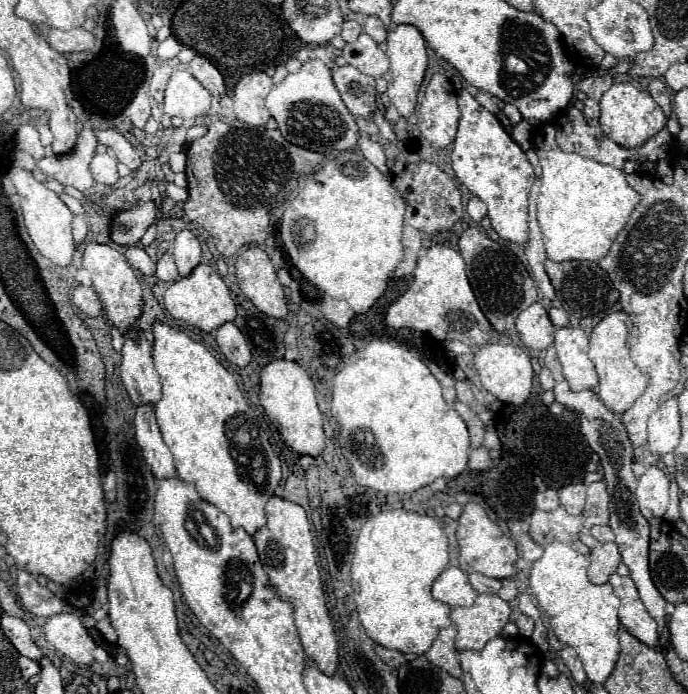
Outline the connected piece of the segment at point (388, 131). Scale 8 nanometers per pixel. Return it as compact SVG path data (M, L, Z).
M376 112L376 114L374 114L374 116L371 117L371 118L374 119L374 121L376 121L375 124L378 126L380 134L385 139L387 139L388 141L390 141L392 143L397 143L398 142L392 127L384 119L384 117L382 117L381 113Z

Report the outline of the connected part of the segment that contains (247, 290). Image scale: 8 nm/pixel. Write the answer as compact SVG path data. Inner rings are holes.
M248 247L236 259L236 279L242 293L266 315L286 317L286 293L276 277L276 269L260 247Z

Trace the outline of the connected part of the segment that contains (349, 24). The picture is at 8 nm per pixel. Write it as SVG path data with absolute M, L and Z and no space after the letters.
M344 21L344 29L342 29L342 39L346 41L346 43L352 43L352 41L356 41L356 37L360 35L360 31L362 31L362 27L356 23L356 21Z

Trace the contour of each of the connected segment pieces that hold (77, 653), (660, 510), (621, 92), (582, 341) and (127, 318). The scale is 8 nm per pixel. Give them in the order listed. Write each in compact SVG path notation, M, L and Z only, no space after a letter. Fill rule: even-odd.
M72 613L52 615L46 619L42 631L46 641L62 655L70 657L74 663L88 665L94 661L92 649L96 647L96 643L92 641L86 627L76 615Z
M648 467L648 471L638 479L636 499L646 519L664 517L668 509L668 489L670 479L660 467Z
M630 81L614 83L600 99L600 127L604 133L624 147L638 147L666 127L666 115L650 97L650 93L636 89Z
M558 327L554 331L554 347L572 391L594 389L598 385L594 363L588 357L588 335L582 329Z
M88 241L84 255L82 255L82 267L90 271L92 285L100 295L100 301L104 303L108 319L128 337L136 337L136 331L132 325L136 323L140 311L142 311L142 287L138 283L138 277L126 257L112 245L102 245L96 241Z

